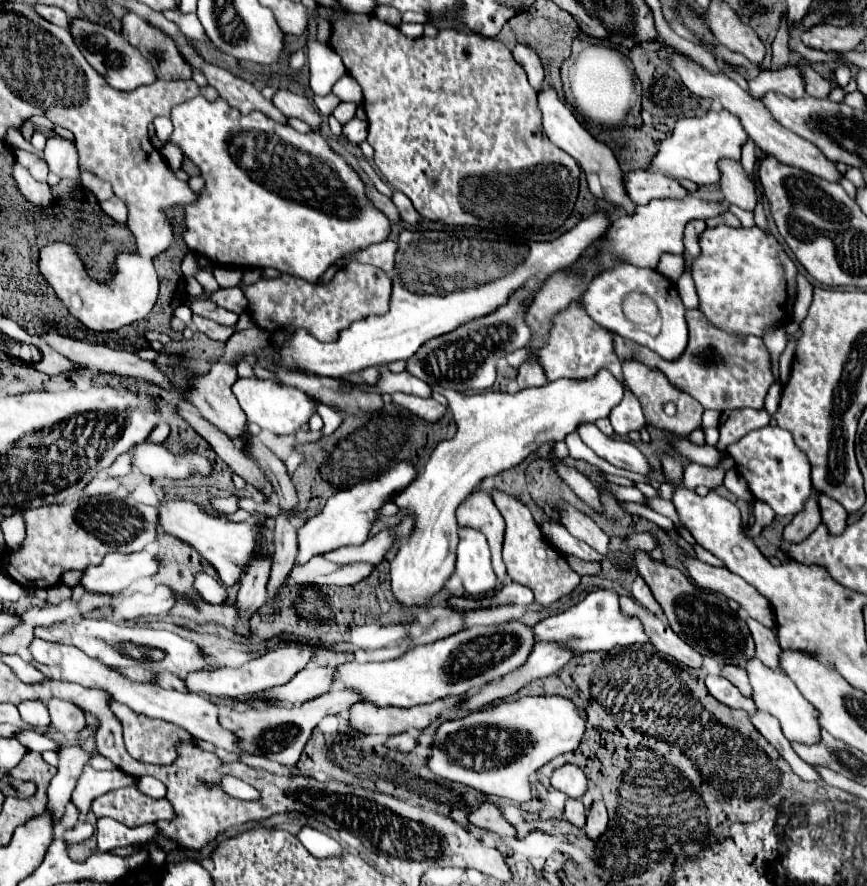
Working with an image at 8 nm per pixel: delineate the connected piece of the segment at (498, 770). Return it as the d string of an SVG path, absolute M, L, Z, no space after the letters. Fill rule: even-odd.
M521 697L513 703L499 703L485 709L479 709L475 713L469 713L467 717L445 721L435 737L429 767L435 775L463 783L467 787L473 787L487 795L497 797L509 797L517 803L525 803L531 799L531 789L527 787L527 777L535 773L539 767L549 763L553 757L561 753L575 751L585 735L585 719L581 717L575 703L571 703L565 697Z

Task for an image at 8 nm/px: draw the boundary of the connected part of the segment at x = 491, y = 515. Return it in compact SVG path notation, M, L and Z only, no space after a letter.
M475 489L457 507L457 521L461 527L477 527L487 537L493 557L493 569L497 573L498 580L504 585L506 566L501 559L501 547L503 547L505 527L503 527L503 517L495 507L491 495L483 489Z

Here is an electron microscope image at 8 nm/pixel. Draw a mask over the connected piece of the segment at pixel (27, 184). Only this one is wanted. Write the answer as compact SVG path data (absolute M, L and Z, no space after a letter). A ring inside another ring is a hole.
M15 163L15 167L13 167L13 177L15 177L17 185L19 185L19 191L21 191L33 205L43 207L43 209L51 205L51 199L53 199L53 197L51 197L51 187L49 187L47 183L35 181L23 165Z

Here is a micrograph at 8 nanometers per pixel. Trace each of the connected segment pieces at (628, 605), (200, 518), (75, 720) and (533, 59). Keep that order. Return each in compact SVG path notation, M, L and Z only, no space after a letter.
M623 595L621 601L619 601L619 607L621 607L623 615L635 617L635 619L639 619L643 623L643 629L645 629L651 645L657 651L661 651L661 653L665 653L669 657L675 657L677 661L685 663L687 667L693 667L693 669L701 667L703 657L697 651L693 651L689 645L685 645L685 641L679 639L665 621L661 621L659 617L649 613L645 607L637 605L637 601L633 597Z
M163 501L157 503L157 509L163 531L173 533L181 537L181 541L185 541L187 545L195 547L201 553L201 557L205 557L219 571L219 577L227 587L241 581L245 563L249 563L249 559L253 557L253 543L257 543L257 527L249 523L231 523L187 501Z
M49 699L47 707L51 713L51 721L53 721L51 725L59 733L71 735L85 727L85 711L81 707L77 707L75 703L63 701L63 699Z
M517 43L515 49L513 49L513 57L515 61L527 71L527 77L529 77L529 83L531 87L541 87L543 83L543 67L541 67L541 59L539 55L535 53L535 49L531 49L529 45L523 45L523 43Z

